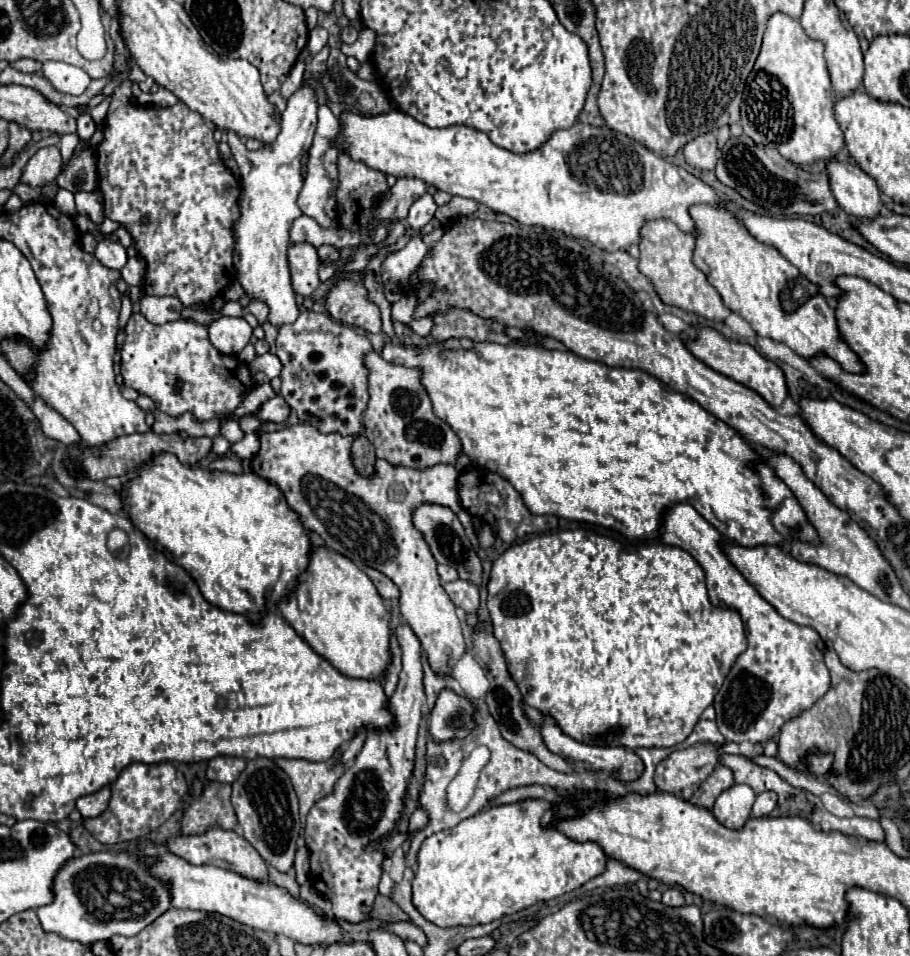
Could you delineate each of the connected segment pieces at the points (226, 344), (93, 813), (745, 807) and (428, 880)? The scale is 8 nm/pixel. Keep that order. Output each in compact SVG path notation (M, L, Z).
M222 317L208 327L210 343L224 355L238 357L252 337L252 327L242 317Z
M104 787L92 795L84 795L76 801L76 809L80 811L80 815L84 819L94 819L100 813L104 813L104 809L108 807L108 799L110 799L110 789Z
M732 785L722 791L712 807L714 817L728 829L740 829L750 817L750 809L754 805L754 791L748 785Z
M524 799L514 805L484 809L452 829L426 837L418 851L418 869L412 881L412 903L420 915L438 927L482 925L522 911L538 901L560 897L600 875L606 865L604 851L596 843L576 843L554 829L542 829L540 819L546 809L550 809L546 801Z

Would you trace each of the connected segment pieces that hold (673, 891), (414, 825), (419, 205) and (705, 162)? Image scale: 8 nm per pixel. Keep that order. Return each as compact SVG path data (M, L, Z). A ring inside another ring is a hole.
M670 887L670 889L664 891L664 895L662 895L662 903L668 905L668 907L682 907L682 905L684 905L684 897L682 897L680 889Z
M418 807L410 817L410 831L420 831L428 823L428 815L422 807Z
M422 195L418 201L414 201L414 205L410 207L410 213L406 217L406 223L414 229L420 229L424 227L436 213L438 205L434 203L432 195Z
M704 133L684 147L684 159L696 169L714 169L716 167L716 137L714 133Z

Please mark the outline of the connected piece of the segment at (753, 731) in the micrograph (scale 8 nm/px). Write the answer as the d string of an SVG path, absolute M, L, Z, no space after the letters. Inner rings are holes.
M674 503L662 513L660 519L660 541L666 545L680 547L688 551L698 565L706 573L706 587L712 605L718 607L730 607L736 609L742 615L744 627L746 627L746 639L748 639L748 649L736 659L734 667L730 669L722 689L714 697L714 709L716 709L716 723L720 727L720 733L726 737L726 741L750 741L750 743L764 743L768 737L778 737L780 727L800 715L804 709L808 709L816 699L820 699L828 687L830 687L830 675L824 665L824 653L820 649L820 635L812 627L800 627L782 615L760 597L760 593L738 573L738 569L724 557L724 551L720 549L720 531L714 529L698 511L688 505L688 503Z

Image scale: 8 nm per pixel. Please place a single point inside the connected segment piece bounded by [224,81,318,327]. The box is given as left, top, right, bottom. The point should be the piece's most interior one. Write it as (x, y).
(271, 177)

